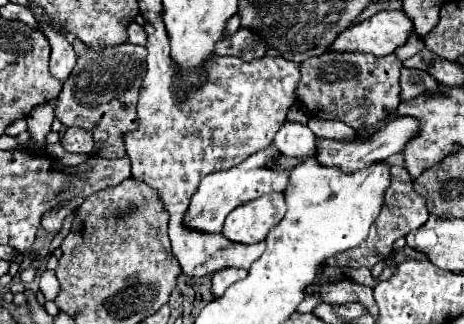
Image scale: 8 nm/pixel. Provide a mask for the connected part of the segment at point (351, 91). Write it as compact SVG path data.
M324 52L322 56L308 58L300 64L302 78L296 86L296 98L312 116L340 120L354 130L364 124L374 126L400 104L400 68L402 62L396 58L396 54L378 58L362 52Z

